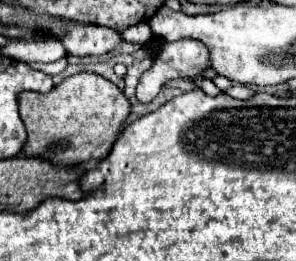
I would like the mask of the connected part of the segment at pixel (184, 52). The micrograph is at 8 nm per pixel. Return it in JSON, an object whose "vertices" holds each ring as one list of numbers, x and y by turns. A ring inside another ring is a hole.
{"vertices":[[180,39,174,43,164,43,154,65,138,81,138,99,150,103,166,81,180,77,200,77,208,69,208,49,200,41]]}

